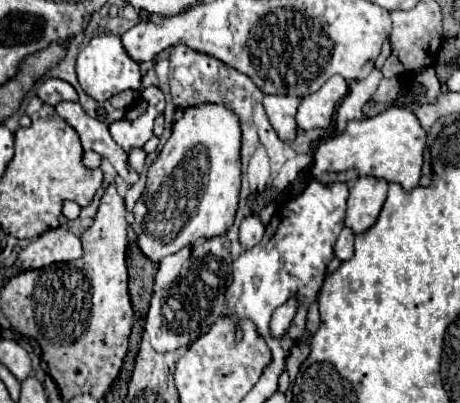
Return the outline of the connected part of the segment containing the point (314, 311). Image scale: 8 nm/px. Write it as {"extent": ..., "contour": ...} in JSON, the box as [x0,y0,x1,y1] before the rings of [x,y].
{"extent":[307,303,319,333],"contour":[[[313,303],[309,307],[309,315],[307,315],[307,331],[309,333],[315,333],[319,329],[319,309],[317,309],[317,303]]]}

